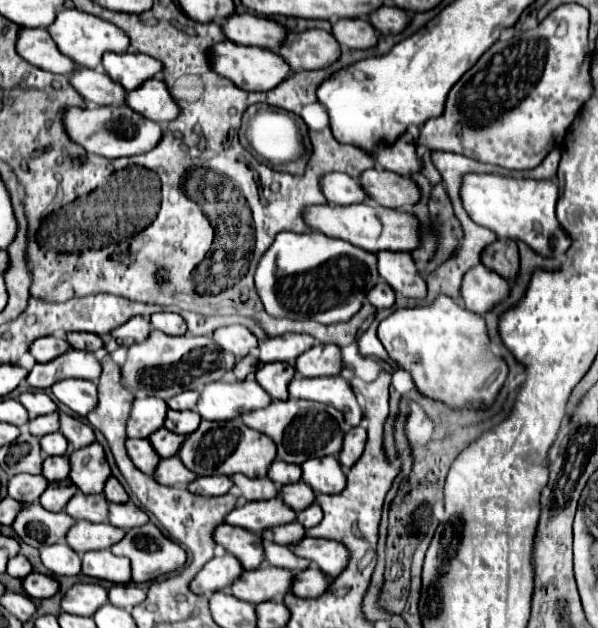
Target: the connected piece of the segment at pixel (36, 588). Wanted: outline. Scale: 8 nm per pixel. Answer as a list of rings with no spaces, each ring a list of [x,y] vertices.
[[[29,573],[23,579],[23,589],[33,599],[45,599],[45,597],[53,597],[57,593],[59,583],[53,577],[47,577],[41,573]]]

